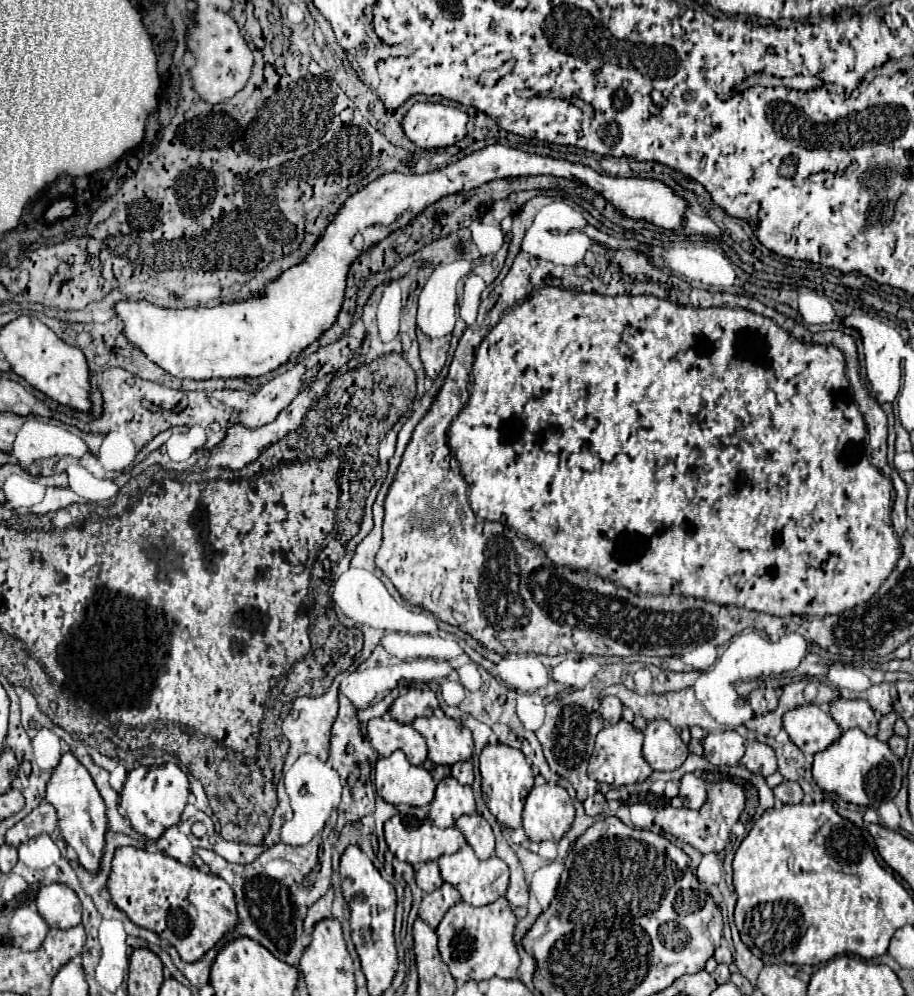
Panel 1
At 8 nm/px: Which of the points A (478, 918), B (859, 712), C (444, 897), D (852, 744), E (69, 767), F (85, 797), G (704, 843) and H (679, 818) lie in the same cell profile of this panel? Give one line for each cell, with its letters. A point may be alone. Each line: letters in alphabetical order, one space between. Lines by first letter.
A
B
C
D
E F
G H

